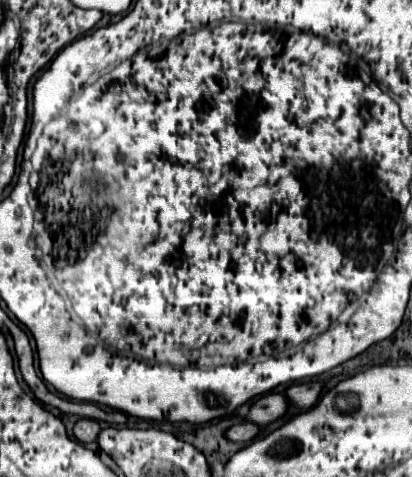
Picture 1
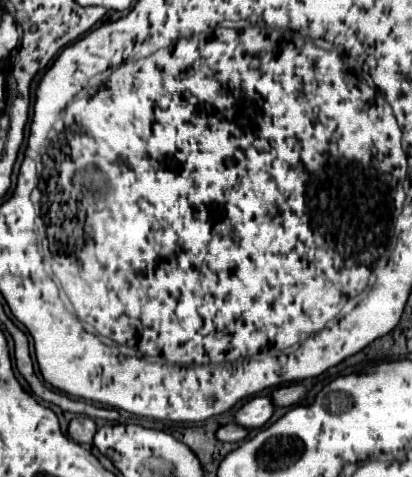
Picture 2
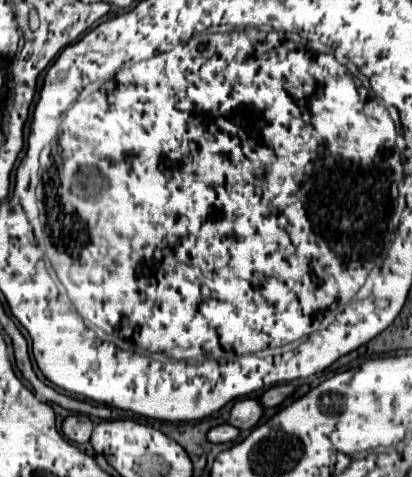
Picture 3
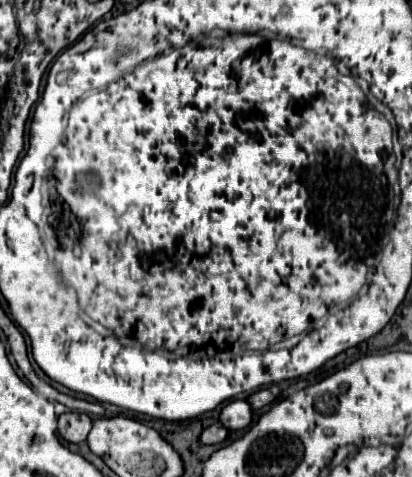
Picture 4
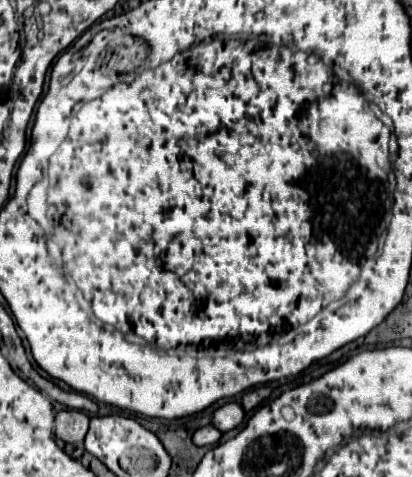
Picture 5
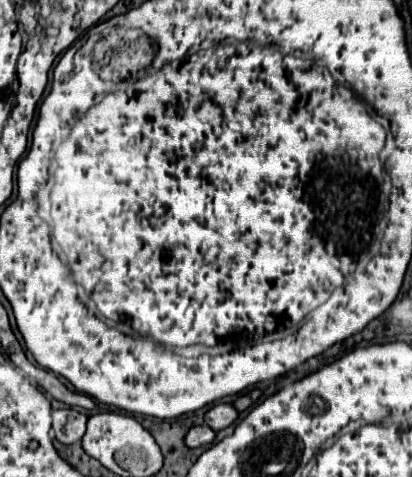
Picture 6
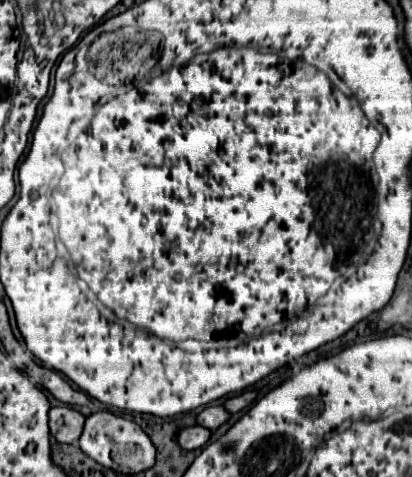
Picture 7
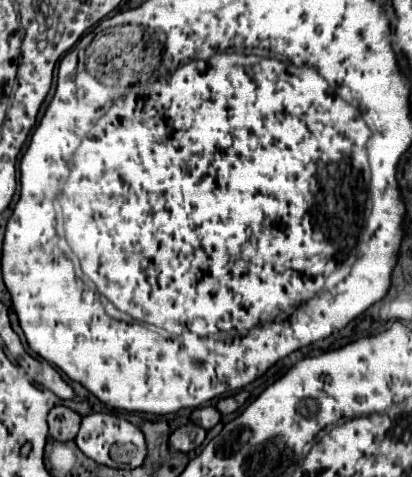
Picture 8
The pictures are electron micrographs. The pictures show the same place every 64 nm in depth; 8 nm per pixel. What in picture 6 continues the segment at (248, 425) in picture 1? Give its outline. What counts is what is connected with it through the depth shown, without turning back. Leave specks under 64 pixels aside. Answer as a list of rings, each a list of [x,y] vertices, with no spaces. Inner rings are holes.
[[[194,426],[188,434],[186,434],[186,444],[190,448],[198,448],[198,446],[206,446],[216,438],[216,432],[210,426]]]

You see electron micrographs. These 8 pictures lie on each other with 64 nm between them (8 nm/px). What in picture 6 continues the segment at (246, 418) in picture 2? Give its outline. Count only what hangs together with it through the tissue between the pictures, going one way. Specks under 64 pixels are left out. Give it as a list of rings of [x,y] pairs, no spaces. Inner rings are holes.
[[[218,404],[214,406],[212,410],[206,412],[204,416],[204,422],[212,428],[212,430],[222,430],[222,428],[228,428],[234,420],[238,418],[238,410],[232,406],[232,404]]]

